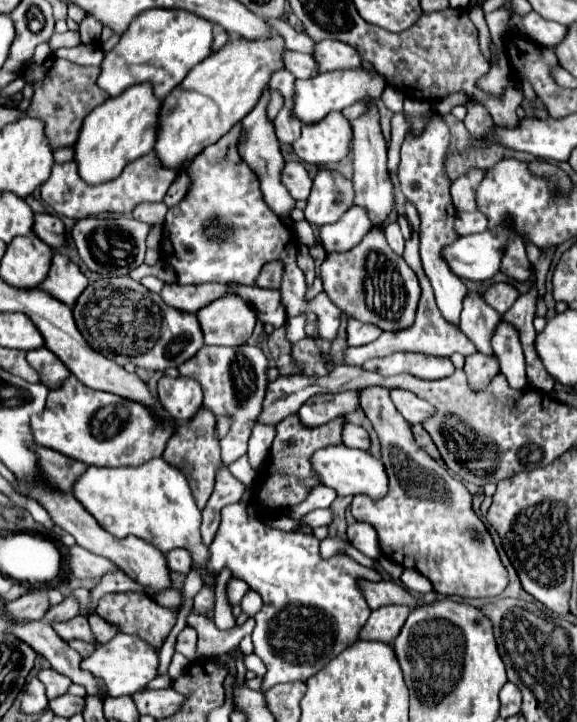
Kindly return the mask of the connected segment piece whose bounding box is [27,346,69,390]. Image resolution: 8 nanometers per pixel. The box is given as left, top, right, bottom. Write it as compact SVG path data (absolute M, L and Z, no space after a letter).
M45 346L37 348L33 352L27 352L27 360L39 372L41 382L47 384L51 390L59 388L61 380L65 380L65 376L69 376L69 370L65 368L65 364L61 364L61 360Z

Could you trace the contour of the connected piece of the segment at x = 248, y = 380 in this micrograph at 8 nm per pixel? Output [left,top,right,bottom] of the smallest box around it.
[179,346,269,464]

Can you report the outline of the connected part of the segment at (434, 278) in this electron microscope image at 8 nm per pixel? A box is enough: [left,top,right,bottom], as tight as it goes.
[399,114,467,326]

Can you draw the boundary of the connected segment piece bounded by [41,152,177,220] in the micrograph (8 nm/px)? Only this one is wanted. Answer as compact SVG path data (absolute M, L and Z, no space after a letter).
M149 152L147 156L141 156L141 160L135 160L117 176L117 180L109 180L105 184L87 184L81 180L77 172L75 162L65 162L65 164L55 164L51 170L51 176L47 182L41 184L41 200L49 204L57 214L79 220L87 216L97 216L103 212L109 214L131 214L133 208L141 202L161 202L163 196L167 194L171 182L175 180L177 170L175 168L165 168L157 154Z

